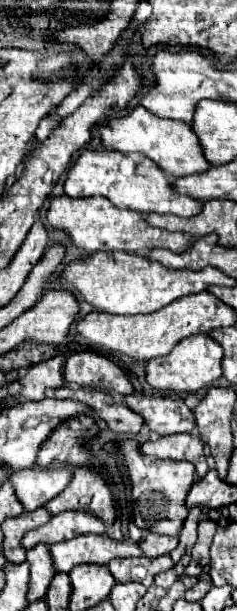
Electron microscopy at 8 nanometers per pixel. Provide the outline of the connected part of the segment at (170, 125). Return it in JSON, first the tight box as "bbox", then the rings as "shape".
{"bbox":[100,105,210,177],"shape":[[[140,105],[134,107],[130,115],[114,117],[114,119],[108,119],[108,125],[100,125],[100,139],[102,139],[102,147],[108,151],[120,151],[126,155],[128,153],[146,155],[170,177],[184,177],[184,175],[202,173],[210,169],[210,163],[204,159],[202,147],[196,135],[192,133],[190,125],[182,121],[160,119]]]}

